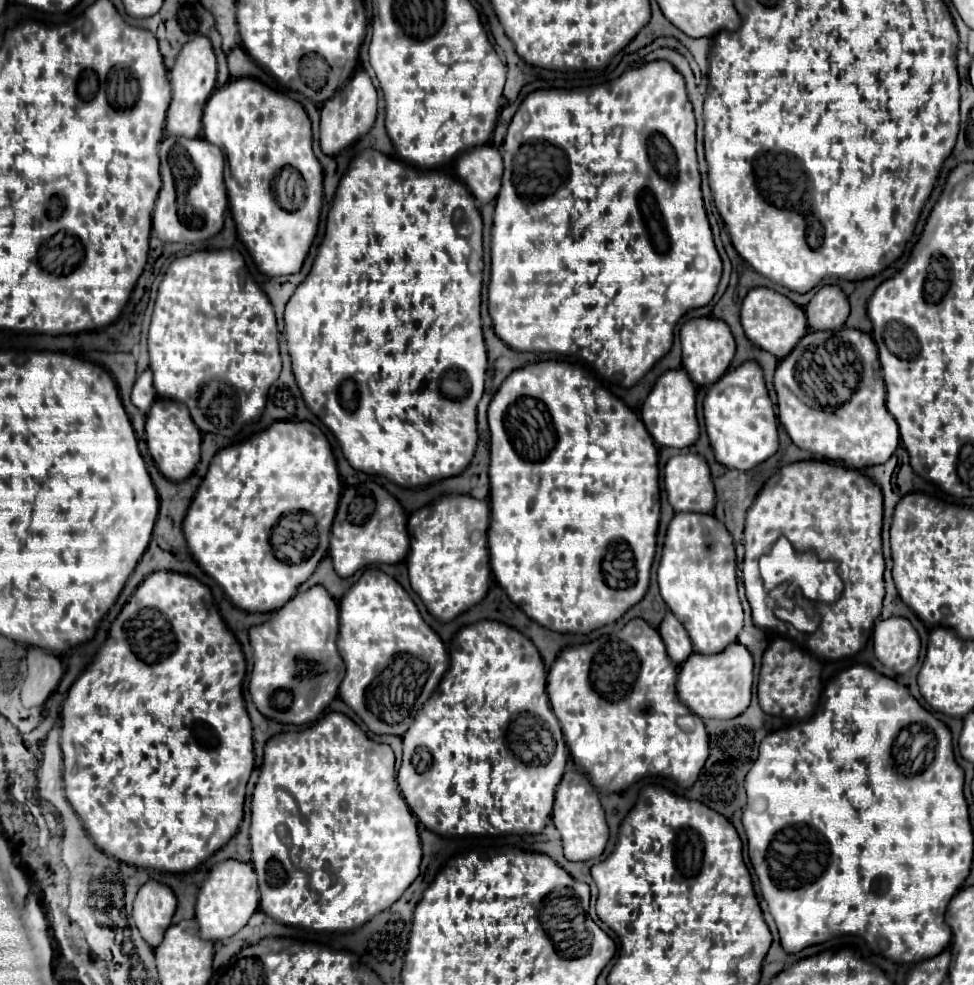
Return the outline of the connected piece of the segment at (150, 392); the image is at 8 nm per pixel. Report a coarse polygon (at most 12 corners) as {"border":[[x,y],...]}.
{"border":[[146,369],[134,383],[132,403],[148,413],[156,399],[152,371]]}

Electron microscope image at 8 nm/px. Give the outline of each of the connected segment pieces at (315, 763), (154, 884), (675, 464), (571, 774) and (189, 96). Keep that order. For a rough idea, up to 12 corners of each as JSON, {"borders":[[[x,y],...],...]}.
{"borders":[[[346,715],[274,735],[260,909],[350,931],[420,874],[394,753]],[[148,881],[134,899],[134,923],[158,947],[176,911],[168,885]],[[698,453],[672,457],[664,485],[674,511],[712,513],[714,483]],[[566,771],[552,823],[568,861],[600,857],[608,825],[596,787]],[[194,37],[170,69],[168,135],[198,137],[218,65]]]}

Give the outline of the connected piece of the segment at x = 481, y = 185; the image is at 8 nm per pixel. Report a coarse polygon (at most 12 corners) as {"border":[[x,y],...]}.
{"border":[[494,145],[460,155],[456,173],[486,205],[500,191],[502,155]]}

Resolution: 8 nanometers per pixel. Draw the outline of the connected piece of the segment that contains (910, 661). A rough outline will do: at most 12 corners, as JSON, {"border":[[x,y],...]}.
{"border":[[904,617],[878,619],[874,653],[896,675],[910,671],[920,637]]}

